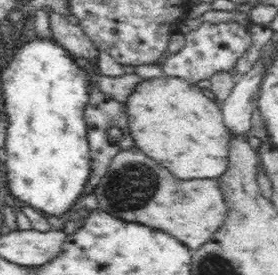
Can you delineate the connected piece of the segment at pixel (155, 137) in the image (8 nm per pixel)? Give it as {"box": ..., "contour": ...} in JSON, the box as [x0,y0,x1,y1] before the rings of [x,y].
{"box":[126,75,231,180],"contour":[[[163,75],[145,79],[136,84],[132,95],[126,100],[128,112],[128,130],[132,134],[137,148],[141,148],[155,162],[165,166],[173,176],[181,180],[193,178],[219,178],[229,164],[231,134],[224,123],[220,104],[203,95],[197,85],[183,78]]]}

